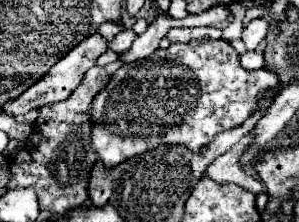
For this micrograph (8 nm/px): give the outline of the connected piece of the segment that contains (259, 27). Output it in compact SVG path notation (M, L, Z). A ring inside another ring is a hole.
M254 19L244 27L242 41L246 43L246 47L250 51L254 51L256 45L266 37L266 33L268 33L268 21L266 19Z

